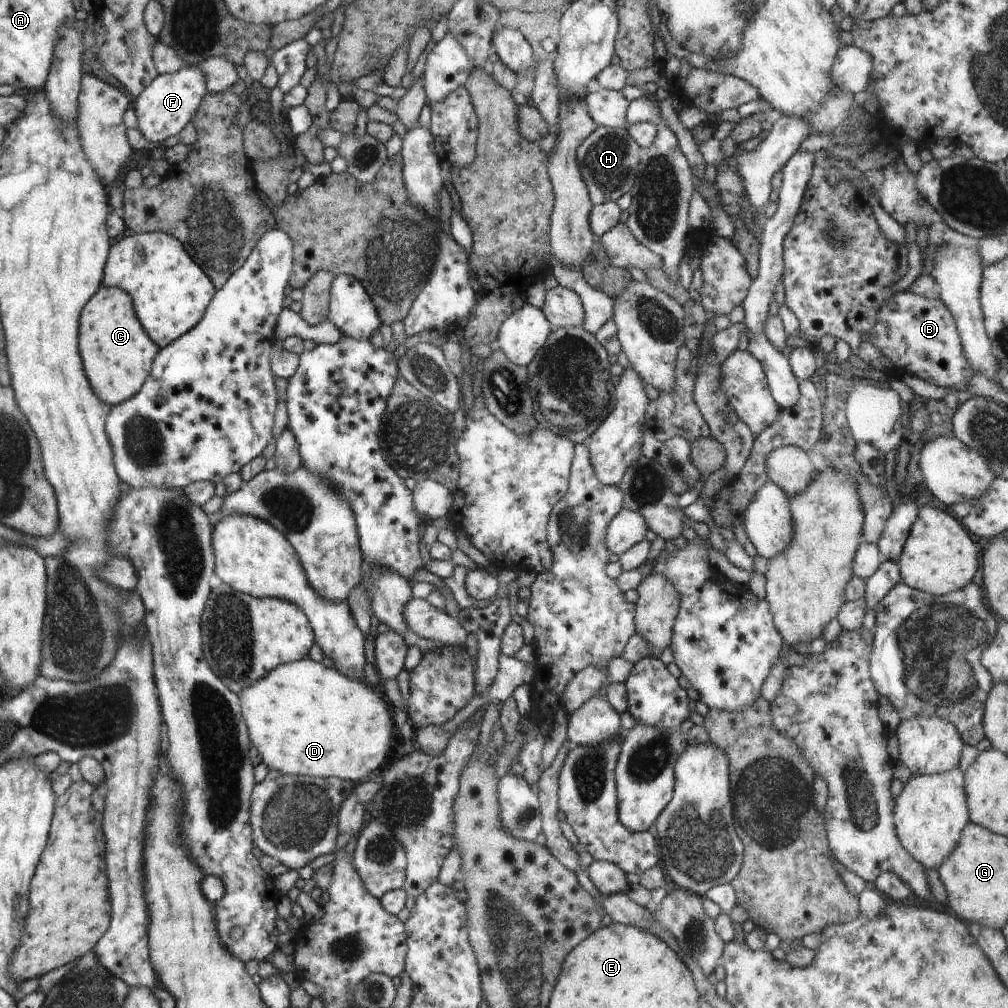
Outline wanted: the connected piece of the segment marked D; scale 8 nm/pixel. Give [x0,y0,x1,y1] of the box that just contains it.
[239,657,392,783]

